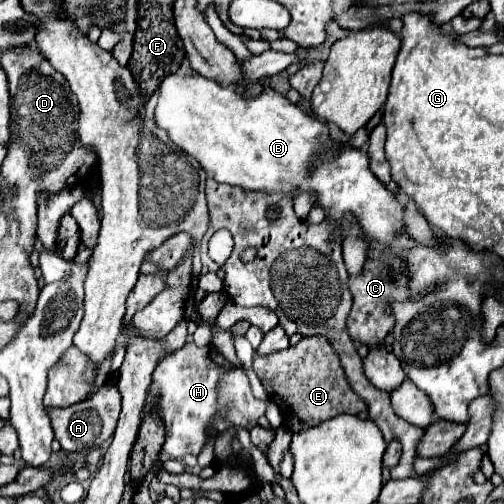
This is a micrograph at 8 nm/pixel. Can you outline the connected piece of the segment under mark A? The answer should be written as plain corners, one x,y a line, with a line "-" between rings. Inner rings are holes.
104,384
88,400
82,400
68,408
56,408
56,410
46,408
46,414
50,414
54,438
60,442
64,452
86,452
86,450
102,444
104,438
108,438
110,434
114,434
120,408
122,408
122,398
120,398
118,386

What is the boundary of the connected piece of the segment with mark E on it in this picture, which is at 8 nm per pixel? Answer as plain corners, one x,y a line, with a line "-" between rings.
310,336
302,338
296,346
270,356
254,356
254,372
266,388
268,396
278,404
282,412
282,426
290,432
300,432
312,428
336,414
360,414
366,410
366,402
350,390
340,358
328,338

